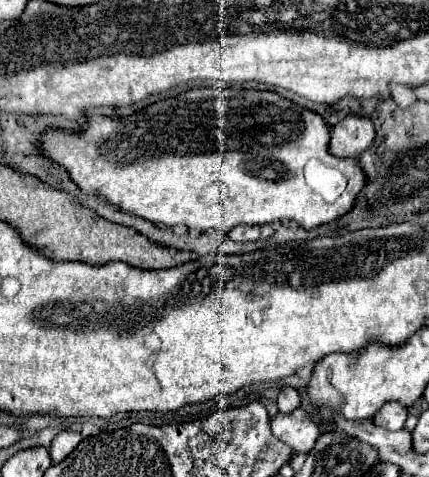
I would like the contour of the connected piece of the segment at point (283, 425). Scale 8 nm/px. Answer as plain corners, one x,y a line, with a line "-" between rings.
296,408
288,414
278,412
270,424
272,424
272,432
276,434
276,438
286,442
298,454
310,452
320,436
318,424
302,408

